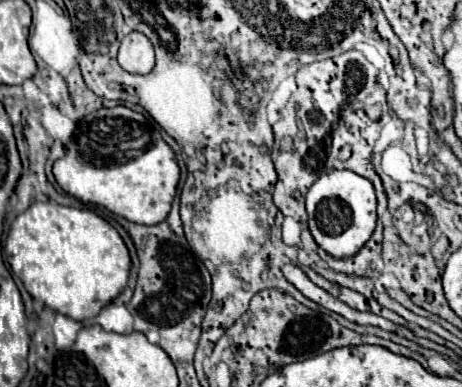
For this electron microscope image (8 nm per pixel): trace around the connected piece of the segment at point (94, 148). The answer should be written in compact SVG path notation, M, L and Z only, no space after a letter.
M124 105L118 107L102 107L90 115L86 115L76 131L72 143L66 147L64 157L54 161L52 173L56 177L56 183L72 197L84 201L102 205L108 211L140 225L158 225L166 215L170 213L172 199L176 195L176 187L180 181L180 167L176 163L176 155L170 149L170 145L162 139L160 127L156 137L156 127L150 119L146 119L142 113L136 113Z

